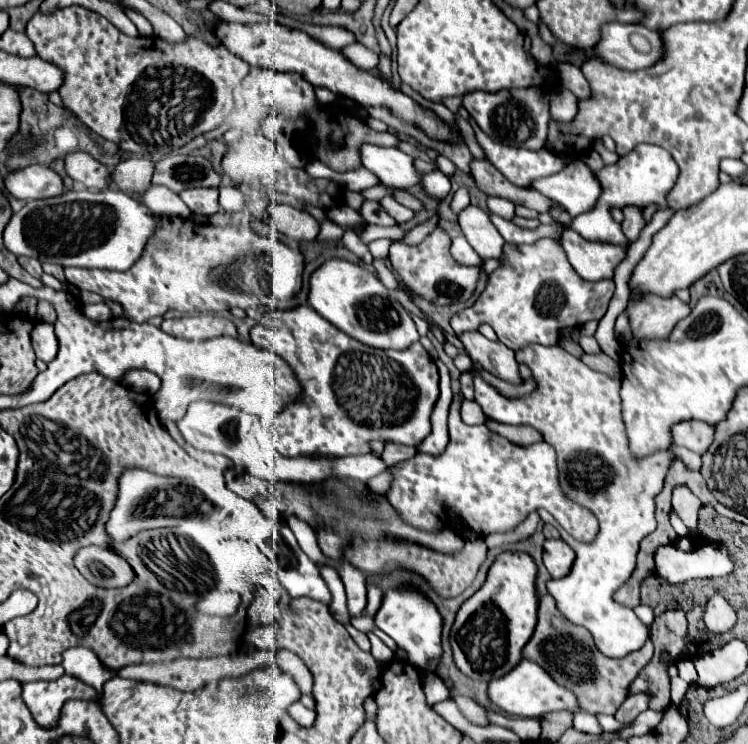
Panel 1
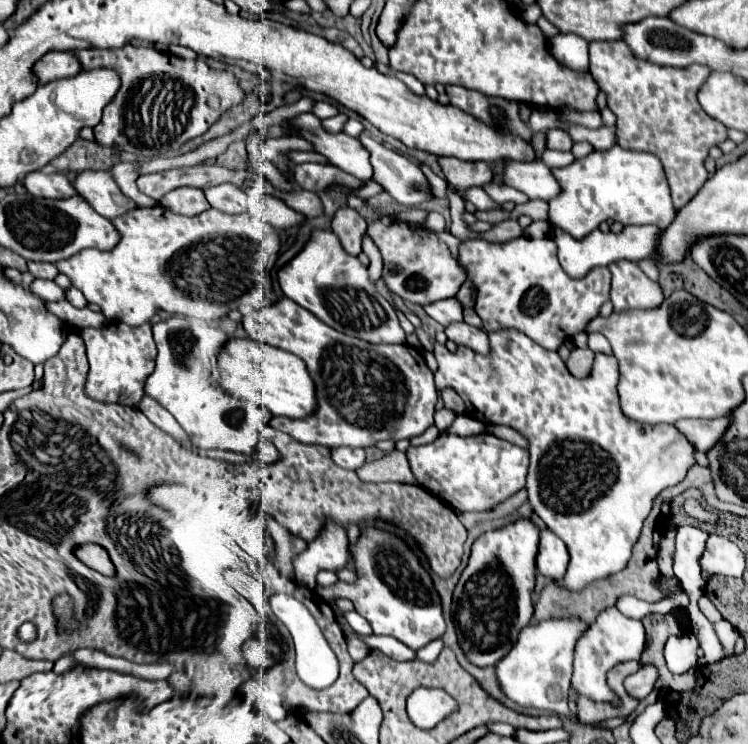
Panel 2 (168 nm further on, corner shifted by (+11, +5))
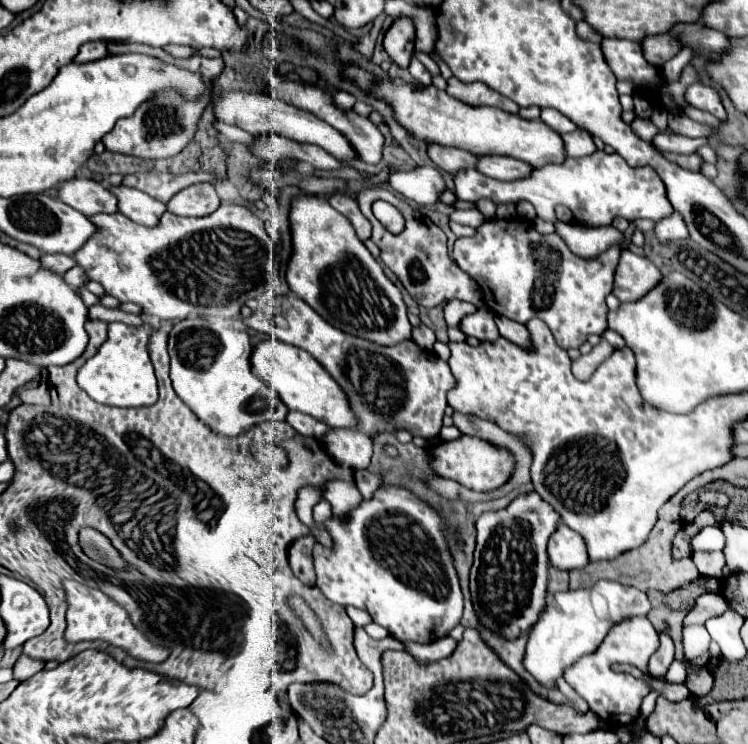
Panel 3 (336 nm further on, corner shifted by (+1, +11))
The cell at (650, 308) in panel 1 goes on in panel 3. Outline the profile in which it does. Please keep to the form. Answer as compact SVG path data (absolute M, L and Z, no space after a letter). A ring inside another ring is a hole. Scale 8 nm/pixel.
M623 250L615 272L613 294L621 302L635 302L657 286L661 278L661 272L647 258L637 256L631 250Z

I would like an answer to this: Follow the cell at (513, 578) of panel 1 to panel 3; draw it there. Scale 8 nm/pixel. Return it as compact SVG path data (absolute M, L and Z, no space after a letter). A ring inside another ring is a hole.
M537 494L515 498L505 510L485 512L477 520L477 548L471 568L471 600L479 622L491 632L517 640L537 622L547 594L547 542L559 514Z

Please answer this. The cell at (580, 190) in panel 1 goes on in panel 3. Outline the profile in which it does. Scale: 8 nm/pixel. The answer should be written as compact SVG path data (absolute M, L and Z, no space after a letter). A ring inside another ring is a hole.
M481 156L477 170L497 180L523 180L523 176L531 176L535 168L523 160L509 156Z

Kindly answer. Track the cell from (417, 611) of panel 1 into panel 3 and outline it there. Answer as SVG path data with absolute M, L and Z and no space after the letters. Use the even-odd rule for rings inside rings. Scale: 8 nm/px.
M379 488L371 500L361 502L345 518L329 518L327 532L333 536L335 548L327 550L321 544L313 548L317 588L341 606L355 606L371 614L373 622L381 624L401 642L427 642L431 636L445 638L461 620L463 594L457 572L445 540L445 526L439 514L423 500L415 498L405 488Z

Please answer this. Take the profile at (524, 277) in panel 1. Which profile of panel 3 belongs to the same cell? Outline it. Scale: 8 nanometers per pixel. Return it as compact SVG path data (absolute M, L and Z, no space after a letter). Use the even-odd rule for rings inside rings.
M495 218L483 222L477 228L475 236L457 238L453 246L453 260L479 284L483 292L483 302L489 310L521 324L531 318L541 318L551 328L555 342L563 350L579 348L589 334L601 336L607 330L609 310L605 298L613 290L613 274L619 262L619 248L611 248L611 252L603 252L595 260L581 260L557 234L539 234L529 220Z

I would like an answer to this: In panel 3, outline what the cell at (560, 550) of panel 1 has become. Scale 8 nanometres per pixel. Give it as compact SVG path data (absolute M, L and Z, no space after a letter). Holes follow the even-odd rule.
M563 522L551 534L547 552L549 552L551 566L555 566L557 570L569 572L571 568L583 568L589 564L583 538L571 528L567 528Z

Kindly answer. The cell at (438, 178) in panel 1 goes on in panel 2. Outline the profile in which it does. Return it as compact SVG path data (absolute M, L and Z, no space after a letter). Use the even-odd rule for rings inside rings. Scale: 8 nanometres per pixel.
M361 134L357 138L361 146L369 152L369 162L373 166L373 180L383 186L399 204L405 206L419 206L431 200L429 192L425 190L427 178L421 172L419 164L409 160L403 154L397 154L383 144L375 142L369 134ZM413 184L421 184L421 190L415 192Z

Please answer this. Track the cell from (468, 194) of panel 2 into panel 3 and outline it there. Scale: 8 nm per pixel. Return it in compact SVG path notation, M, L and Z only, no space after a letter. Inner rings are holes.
M417 166L409 172L391 172L389 186L421 206L437 204L441 192L449 190L441 172L433 166Z

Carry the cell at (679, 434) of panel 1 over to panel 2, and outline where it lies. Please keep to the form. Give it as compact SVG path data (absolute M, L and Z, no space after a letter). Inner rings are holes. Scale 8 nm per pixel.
M723 416L715 420L681 420L675 426L689 438L689 442L693 442L693 446L697 446L699 452L707 452L725 436L729 424L731 418Z

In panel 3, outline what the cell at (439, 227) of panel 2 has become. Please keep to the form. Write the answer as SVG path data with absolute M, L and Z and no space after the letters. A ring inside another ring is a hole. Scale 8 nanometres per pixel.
M471 208L471 210L455 210L451 216L449 216L453 222L459 222L459 224L467 224L467 226L473 226L473 228L479 228L479 224L485 222L485 216Z

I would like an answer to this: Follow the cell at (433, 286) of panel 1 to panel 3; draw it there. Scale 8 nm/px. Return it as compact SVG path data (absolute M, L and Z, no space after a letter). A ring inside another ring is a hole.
M365 188L361 190L361 194L357 196L357 202L361 206L361 212L369 218L369 222L373 224L373 236L371 240L379 246L381 250L381 260L387 268L391 268L397 278L401 280L401 284L405 286L405 290L413 296L413 300L417 300L417 304L425 306L425 308L433 308L439 306L447 300L459 298L459 300L467 300L475 306L483 304L481 300L481 290L475 284L475 280L471 280L471 276L467 276L457 264L455 260L449 256L447 250L447 238L443 234L443 230L439 226L435 226L429 218L421 216L417 210L413 210L405 200L401 200L399 196L391 194L389 190L381 190L381 188ZM375 200L385 200L391 202L403 216L405 216L405 230L401 234L391 234L371 212L371 204Z

